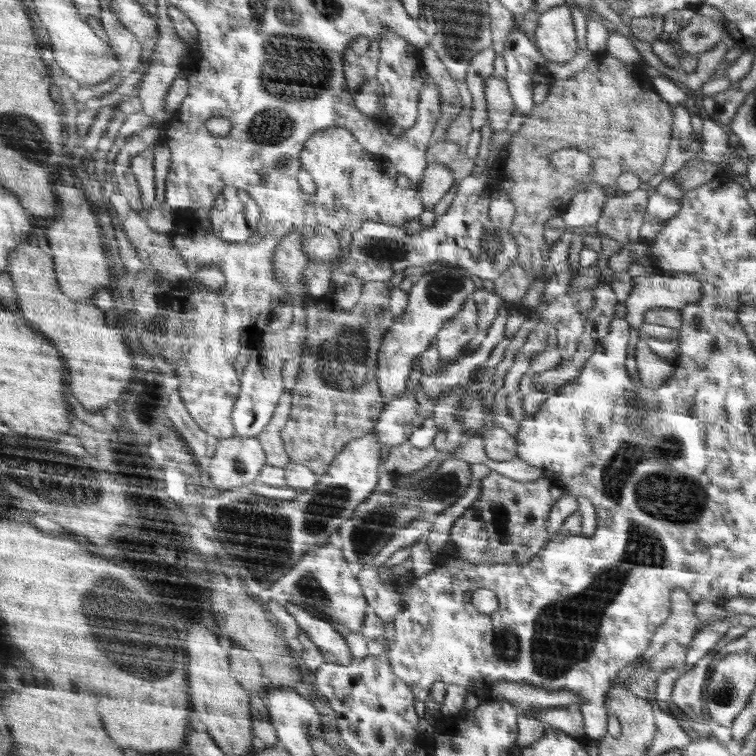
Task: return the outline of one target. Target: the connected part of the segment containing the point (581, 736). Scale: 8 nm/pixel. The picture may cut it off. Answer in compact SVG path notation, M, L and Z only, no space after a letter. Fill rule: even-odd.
M568 704L565 707L544 708L544 710L536 710L534 714L534 718L542 723L559 729L574 739L584 740L586 738L582 713L576 704Z

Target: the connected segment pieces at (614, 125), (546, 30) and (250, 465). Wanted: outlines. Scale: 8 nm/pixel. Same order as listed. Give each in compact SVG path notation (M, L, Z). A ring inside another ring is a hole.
M596 55L582 70L566 80L555 80L550 84L546 99L535 104L525 115L519 131L511 133L510 142L502 149L494 162L494 187L504 191L514 203L516 214L512 221L510 233L519 244L519 256L497 280L493 281L495 292L507 304L518 302L522 296L536 283L546 270L550 245L544 239L546 222L562 214L564 208L572 202L573 196L586 190L588 183L565 179L560 171L552 168L550 154L562 148L578 148L588 156L594 156L594 164L590 178L598 186L613 188L616 179L624 172L633 172L640 182L648 183L650 178L662 168L664 158L669 154L669 143L672 138L672 110L670 104L664 102L654 90L648 78L638 70L634 63L622 63L616 57Z
M564 1L556 2L538 17L535 45L547 62L566 63L579 52L572 12Z
M258 437L218 440L208 472L218 490L228 490L252 482L264 468L264 449Z

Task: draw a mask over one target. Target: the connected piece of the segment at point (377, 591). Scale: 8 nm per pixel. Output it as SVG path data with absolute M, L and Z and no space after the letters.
M364 566L358 576L362 576L362 592L365 592L372 612L382 620L382 625L393 622L393 618L400 612L400 600L394 588L384 586L378 576L378 568L372 566Z

